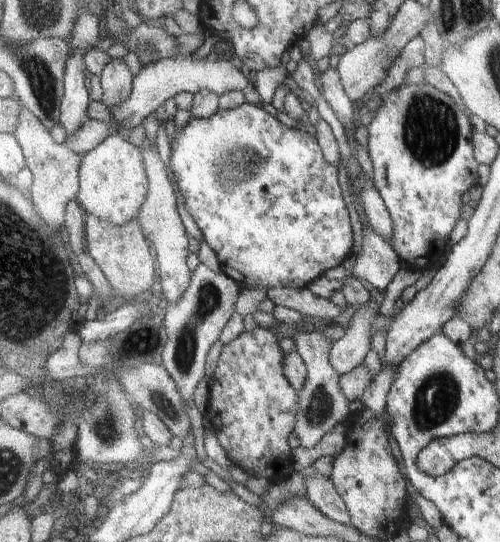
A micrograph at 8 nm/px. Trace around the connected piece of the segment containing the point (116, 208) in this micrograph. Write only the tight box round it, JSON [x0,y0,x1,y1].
[76,134,149,226]

